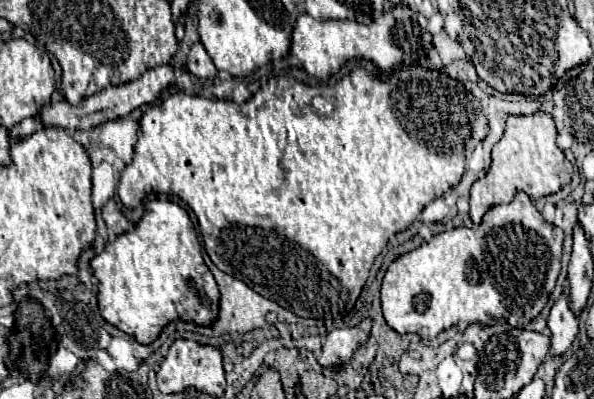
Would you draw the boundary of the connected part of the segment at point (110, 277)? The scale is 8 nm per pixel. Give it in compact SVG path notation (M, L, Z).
M159 198L151 200L145 206L145 214L135 224L135 228L117 236L117 242L107 244L105 250L89 262L89 266L99 280L101 316L141 344L151 344L159 336L161 328L177 318L193 320L197 324L211 324L217 318L219 308L217 282L203 262L201 246L187 210L173 200Z

